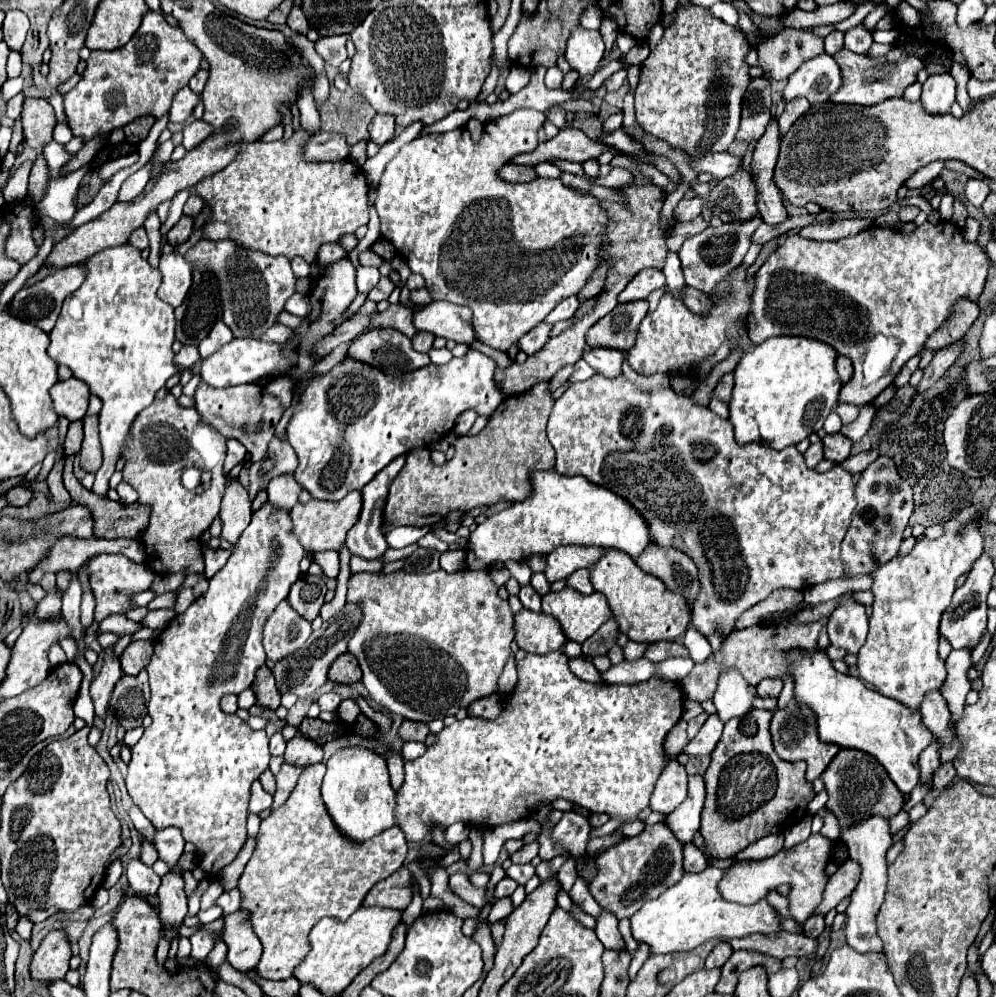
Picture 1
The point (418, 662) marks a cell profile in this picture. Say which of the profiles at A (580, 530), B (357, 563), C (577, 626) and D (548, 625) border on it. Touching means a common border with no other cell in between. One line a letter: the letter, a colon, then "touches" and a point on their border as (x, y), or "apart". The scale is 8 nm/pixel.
A: touches (476, 569)
B: touches (367, 571)
C: apart
D: touches (513, 628)

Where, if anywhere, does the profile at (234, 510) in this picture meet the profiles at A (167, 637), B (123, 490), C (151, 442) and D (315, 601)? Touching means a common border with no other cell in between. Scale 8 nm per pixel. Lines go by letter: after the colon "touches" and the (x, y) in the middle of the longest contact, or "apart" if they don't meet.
A: touches (244, 529)
B: apart
C: touches (222, 496)
D: apart

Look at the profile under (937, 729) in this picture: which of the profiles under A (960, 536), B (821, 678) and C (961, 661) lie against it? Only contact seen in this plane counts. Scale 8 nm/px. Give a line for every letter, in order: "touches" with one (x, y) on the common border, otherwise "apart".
A: touches (925, 696)
B: touches (925, 725)
C: touches (947, 708)

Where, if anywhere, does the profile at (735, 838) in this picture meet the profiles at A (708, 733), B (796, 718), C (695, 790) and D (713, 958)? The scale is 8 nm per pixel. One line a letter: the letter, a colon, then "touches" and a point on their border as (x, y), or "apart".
A: touches (719, 739)
B: touches (781, 757)
C: touches (703, 802)
D: apart

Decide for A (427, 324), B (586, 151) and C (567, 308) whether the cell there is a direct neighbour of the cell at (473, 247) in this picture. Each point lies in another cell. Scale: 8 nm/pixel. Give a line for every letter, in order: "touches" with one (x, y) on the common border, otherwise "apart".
A: touches (462, 305)
B: touches (523, 152)
C: touches (558, 303)

